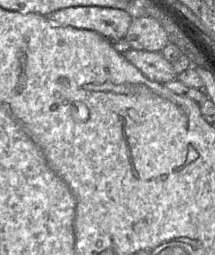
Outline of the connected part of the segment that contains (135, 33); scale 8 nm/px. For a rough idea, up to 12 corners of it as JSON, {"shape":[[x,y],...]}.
{"shape":[[149,16],[132,18],[124,39],[130,49],[160,52],[169,43]]}

